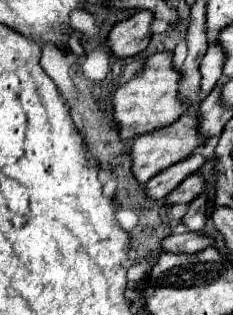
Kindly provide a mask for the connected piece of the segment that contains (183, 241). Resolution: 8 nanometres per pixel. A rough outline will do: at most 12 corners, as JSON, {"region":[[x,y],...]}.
{"region":[[198,232],[170,234],[162,240],[166,252],[198,252],[212,240]]}

